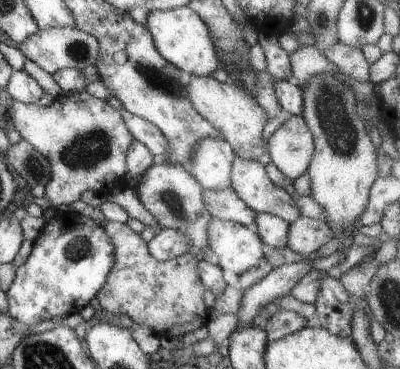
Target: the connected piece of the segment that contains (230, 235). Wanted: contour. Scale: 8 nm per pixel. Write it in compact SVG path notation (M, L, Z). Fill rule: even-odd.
M213 217L207 234L209 234L210 256L222 270L231 271L239 276L239 274L243 274L243 272L259 266L261 262L267 261L264 255L267 246L256 234L253 227Z

